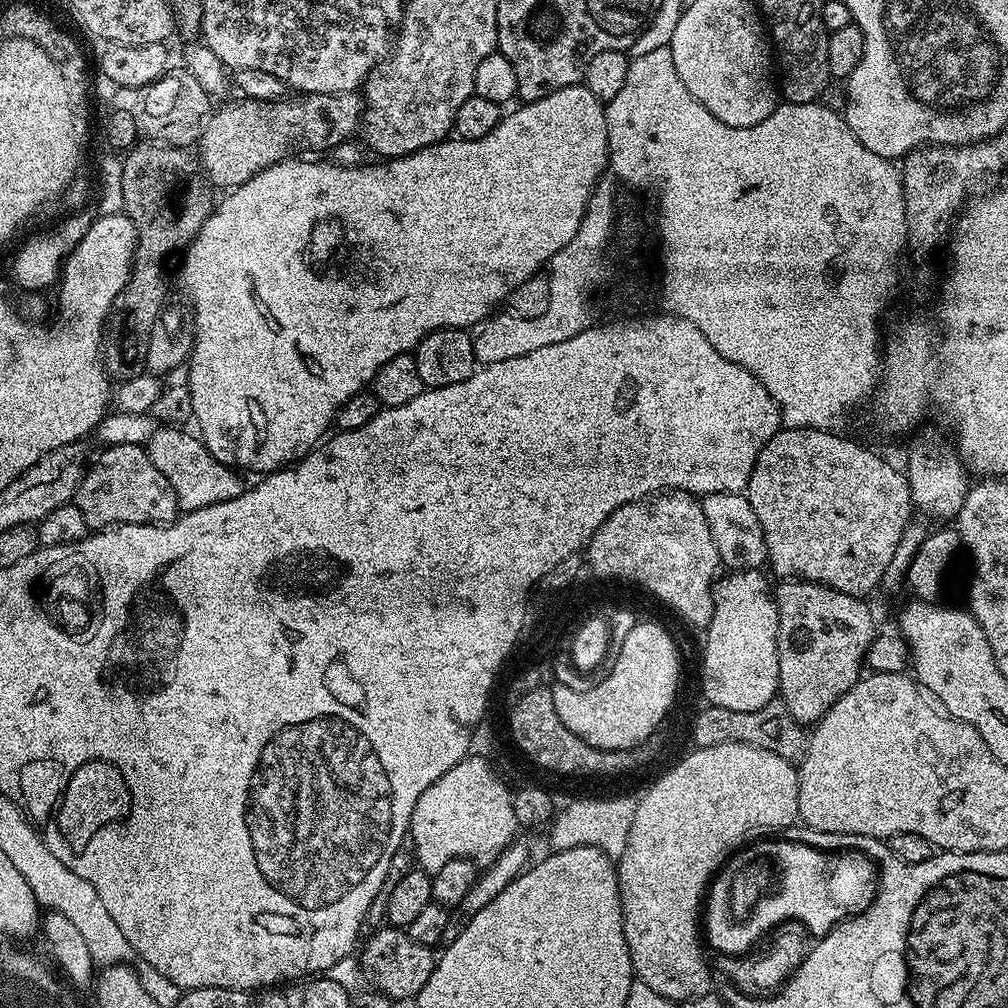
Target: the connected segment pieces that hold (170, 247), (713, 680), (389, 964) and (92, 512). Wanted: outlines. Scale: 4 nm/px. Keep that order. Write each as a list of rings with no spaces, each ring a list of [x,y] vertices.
[[[140,148],[132,153],[127,168],[122,170],[122,197],[125,203],[124,215],[134,222],[136,231],[136,253],[132,255],[132,273],[122,286],[122,294],[114,298],[114,306],[108,311],[108,319],[104,325],[102,341],[102,359],[104,370],[113,381],[119,382],[145,375],[147,369],[147,347],[150,345],[150,330],[154,322],[161,319],[165,307],[164,291],[168,288],[168,280],[164,277],[164,267],[172,255],[179,253],[188,241],[200,231],[202,222],[214,207],[213,189],[210,187],[200,161],[189,160],[182,152],[173,152],[165,148]]]
[[[759,568],[729,571],[715,581],[714,611],[706,629],[700,684],[713,708],[758,710],[780,691],[778,674],[778,606]]]
[[[380,926],[375,930],[377,932],[364,944],[364,953],[358,956],[363,979],[368,979],[375,991],[388,996],[393,1002],[411,1001],[422,990],[422,986],[426,986],[436,965],[437,953],[427,944],[414,942],[405,929]]]
[[[114,445],[100,453],[97,460],[95,457],[91,461],[74,497],[89,529],[103,530],[118,524],[170,524],[176,519],[174,490],[141,445]]]

